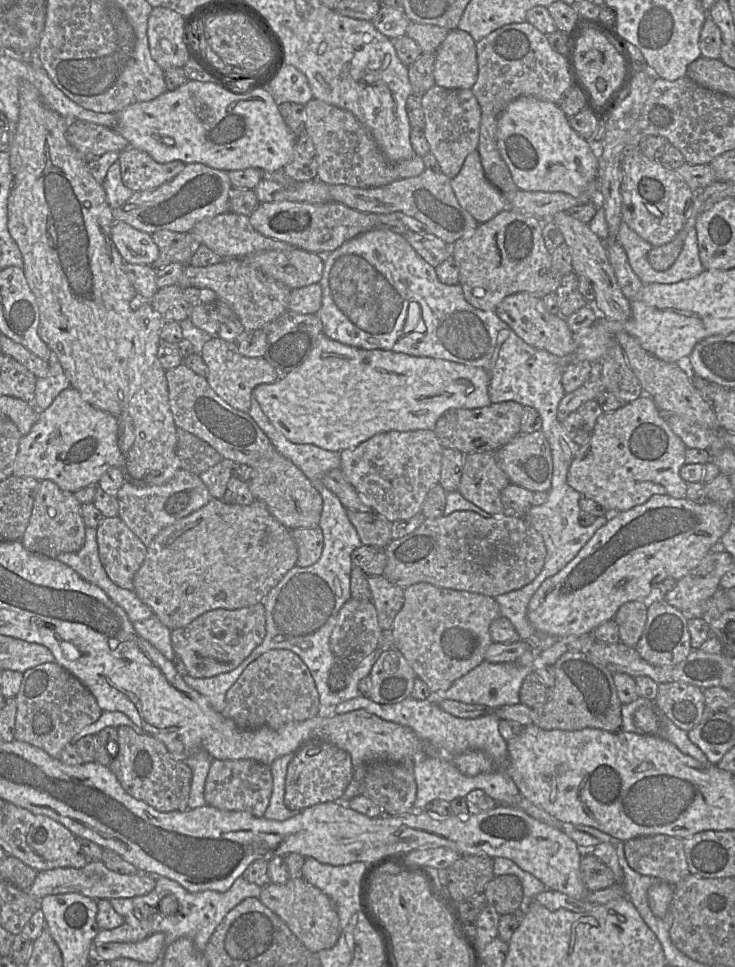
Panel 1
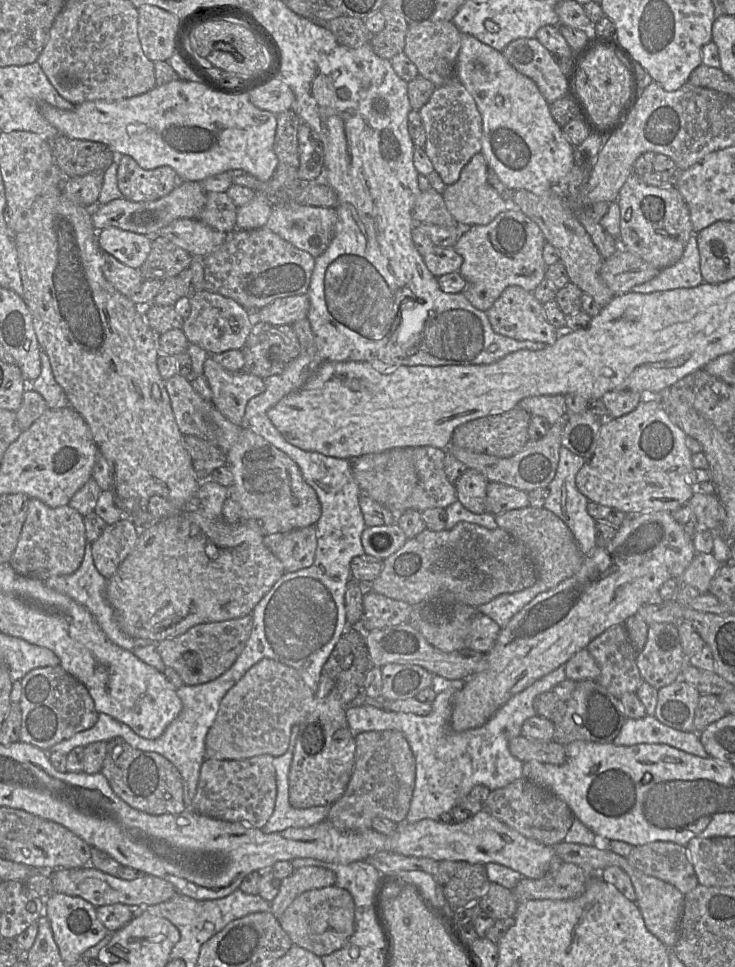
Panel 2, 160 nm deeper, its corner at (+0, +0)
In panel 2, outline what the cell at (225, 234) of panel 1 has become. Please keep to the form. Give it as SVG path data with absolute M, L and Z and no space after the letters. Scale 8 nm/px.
M183 218L175 220L169 225L163 227L156 235L168 239L192 256L204 257L226 240L227 233L217 231L201 222L199 219Z

